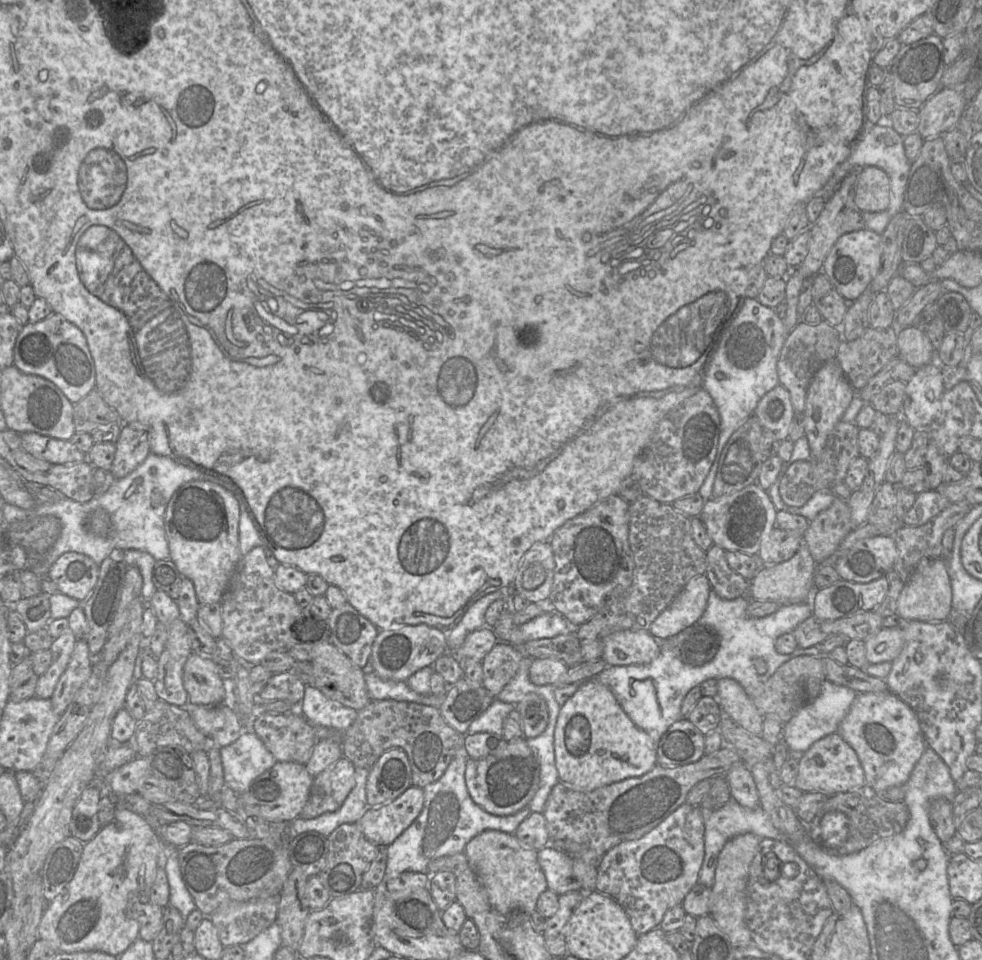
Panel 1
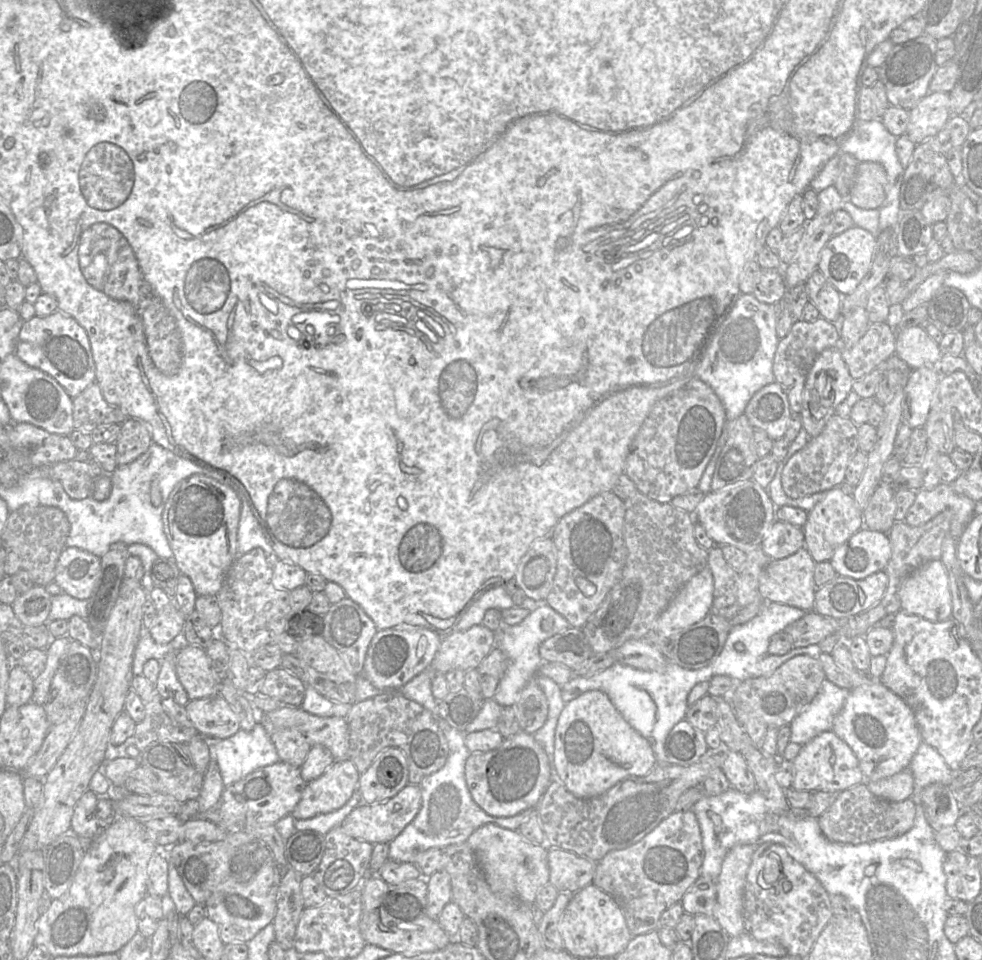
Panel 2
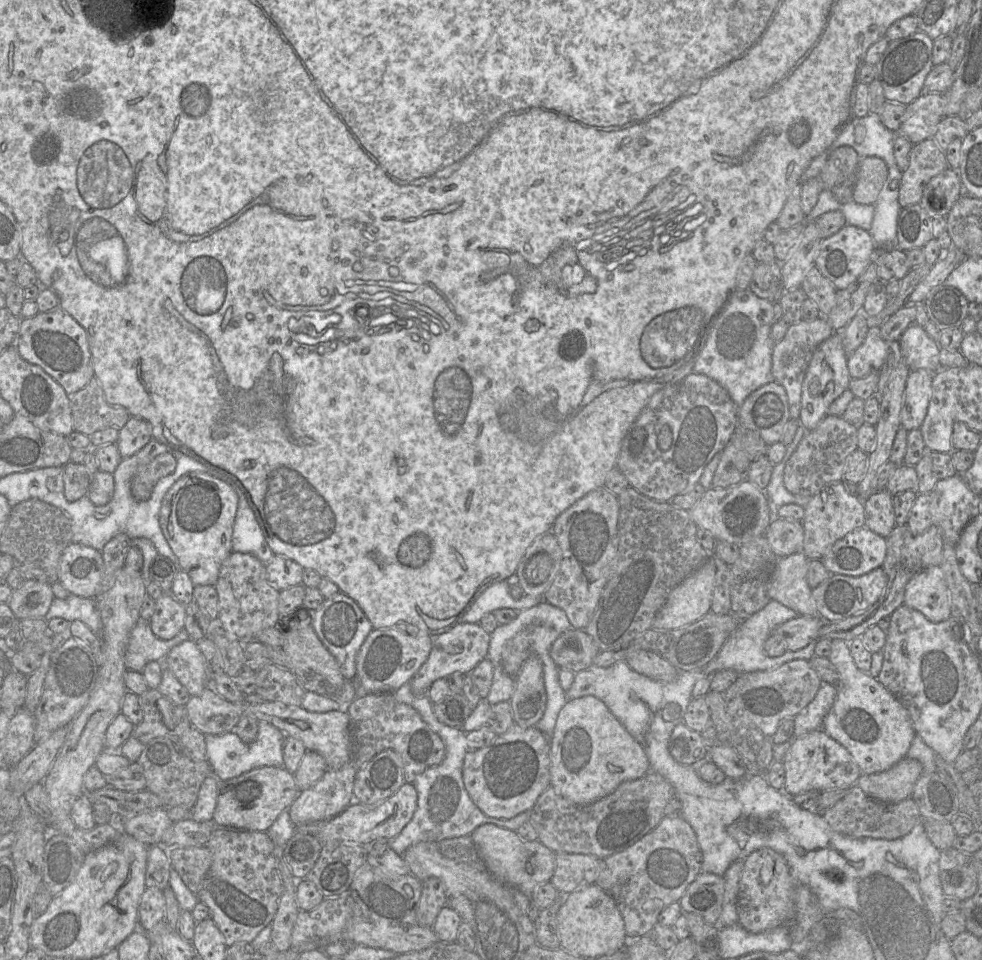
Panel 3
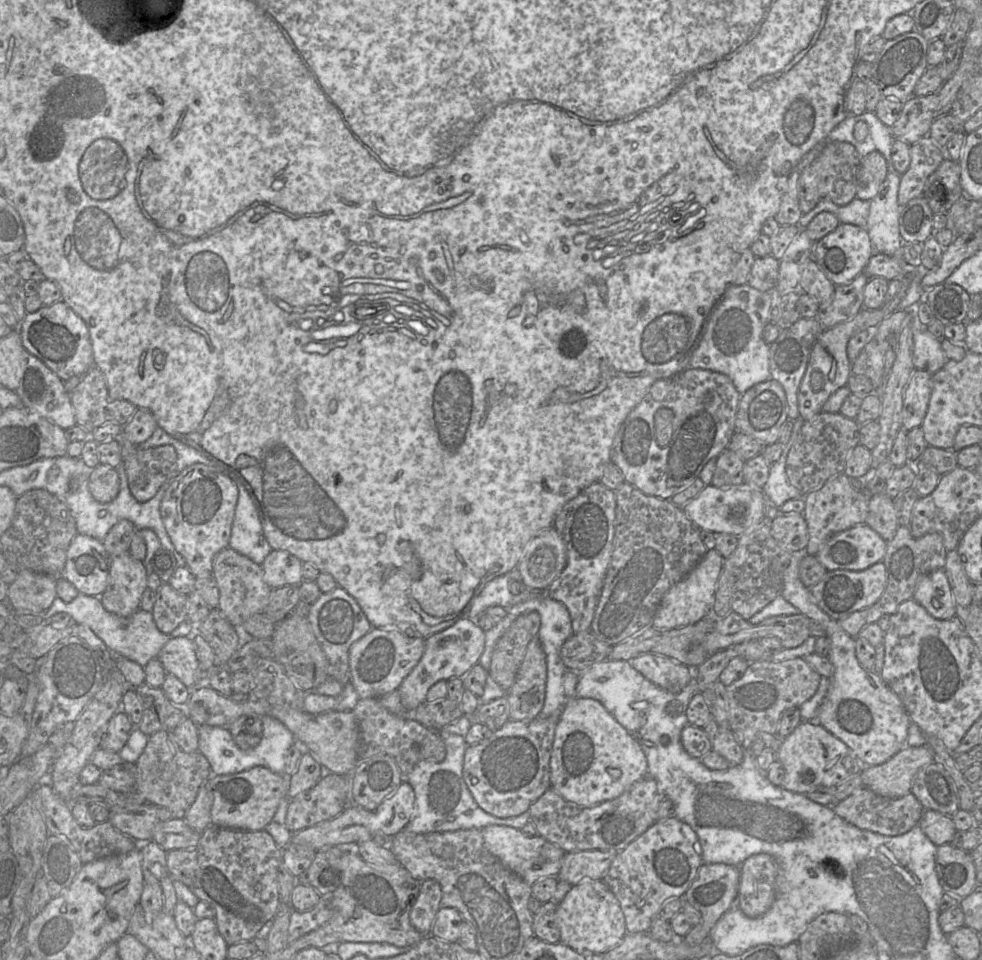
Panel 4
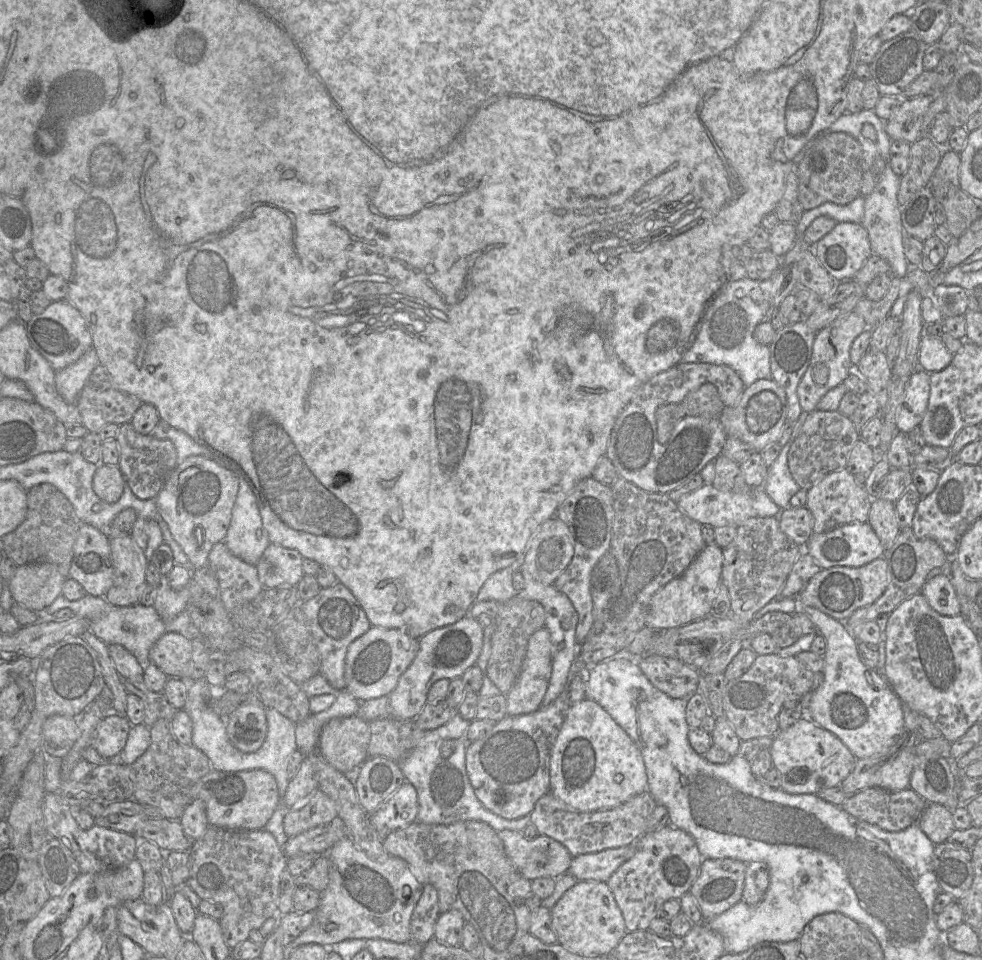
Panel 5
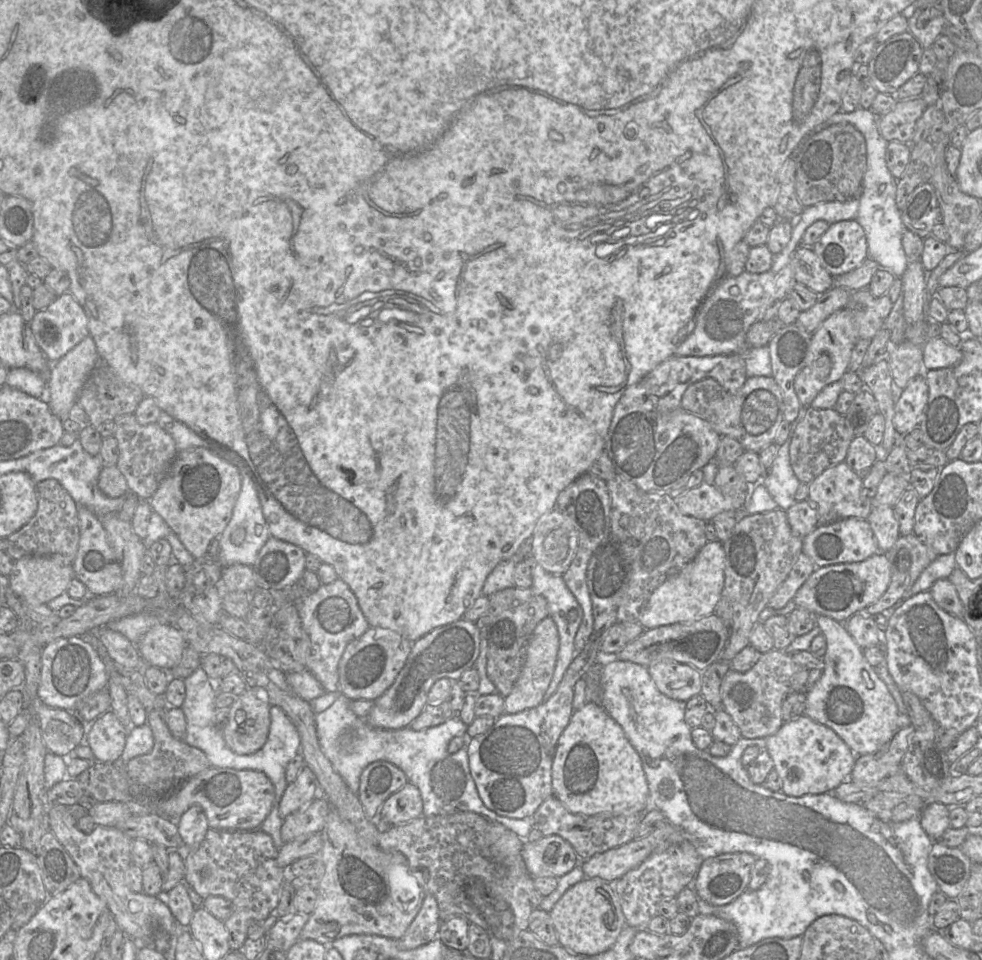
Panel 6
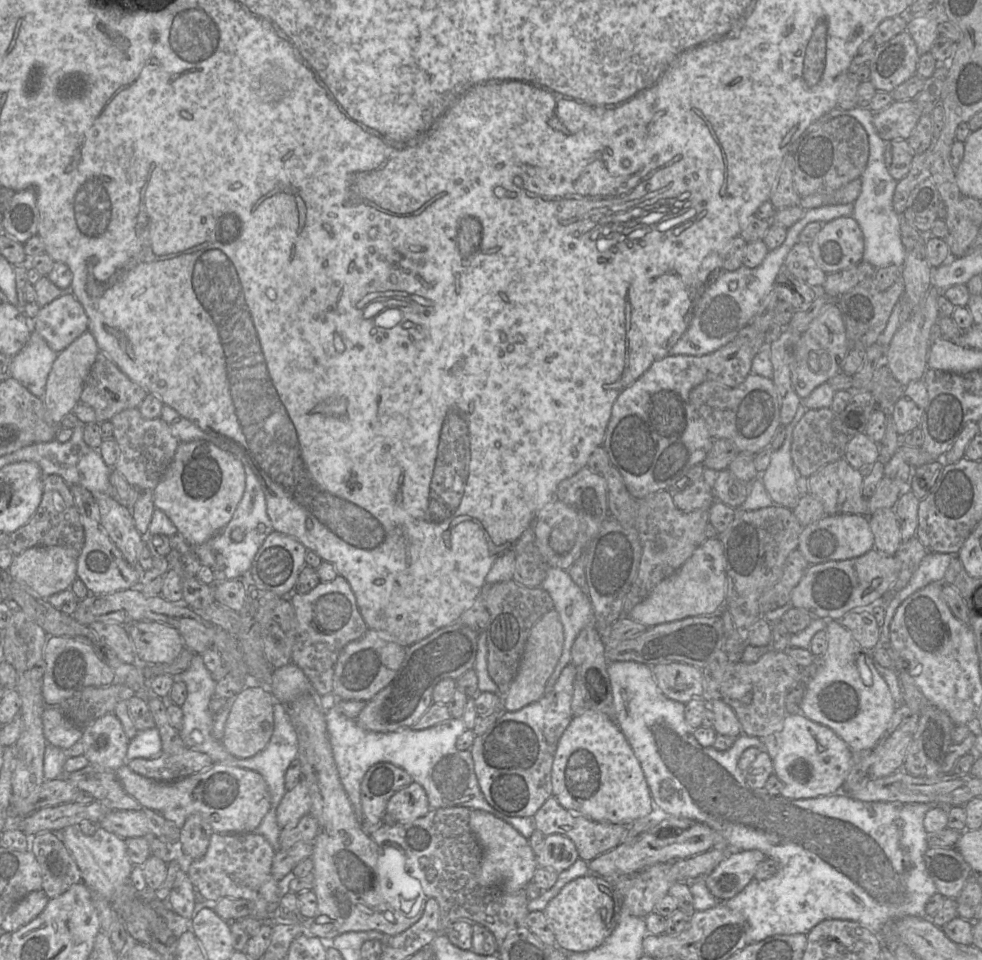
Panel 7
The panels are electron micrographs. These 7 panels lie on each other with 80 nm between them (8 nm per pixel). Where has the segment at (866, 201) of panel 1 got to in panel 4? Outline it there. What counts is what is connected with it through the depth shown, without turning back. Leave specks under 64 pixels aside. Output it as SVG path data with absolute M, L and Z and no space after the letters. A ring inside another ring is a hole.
M873 151L863 157L858 172L856 197L870 201L879 191L887 176L887 164L883 155Z

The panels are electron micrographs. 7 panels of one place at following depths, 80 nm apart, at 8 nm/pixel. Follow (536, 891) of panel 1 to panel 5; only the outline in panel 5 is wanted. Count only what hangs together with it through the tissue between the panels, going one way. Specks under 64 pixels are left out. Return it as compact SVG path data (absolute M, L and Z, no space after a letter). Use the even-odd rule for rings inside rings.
M501 830L498 835L516 869L528 880L559 878L569 871L573 856L560 842L545 836L526 837L522 832Z

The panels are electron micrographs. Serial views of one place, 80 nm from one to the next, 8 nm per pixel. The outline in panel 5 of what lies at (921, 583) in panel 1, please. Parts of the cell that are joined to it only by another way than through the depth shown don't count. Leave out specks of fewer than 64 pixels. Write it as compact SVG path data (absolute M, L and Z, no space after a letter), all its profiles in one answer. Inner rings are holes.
M937 574L928 578L921 593L929 605L944 616L960 614L960 603L951 578L947 574Z

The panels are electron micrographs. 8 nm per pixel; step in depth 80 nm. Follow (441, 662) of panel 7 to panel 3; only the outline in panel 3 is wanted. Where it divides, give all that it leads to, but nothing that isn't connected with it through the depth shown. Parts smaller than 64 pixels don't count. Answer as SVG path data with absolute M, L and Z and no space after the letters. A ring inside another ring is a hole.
M459 622L449 631L431 637L430 654L409 682L415 695L427 694L427 690L435 680L445 679L452 673L470 674L476 665L486 658L490 643L490 634L478 623Z

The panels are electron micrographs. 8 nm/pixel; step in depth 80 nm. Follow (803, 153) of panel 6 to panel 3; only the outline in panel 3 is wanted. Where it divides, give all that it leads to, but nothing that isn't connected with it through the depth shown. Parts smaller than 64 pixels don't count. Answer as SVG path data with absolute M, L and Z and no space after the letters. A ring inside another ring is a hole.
M850 146L834 149L819 174L802 184L801 205L805 215L815 207L822 190L830 190L840 203L852 201L860 157Z

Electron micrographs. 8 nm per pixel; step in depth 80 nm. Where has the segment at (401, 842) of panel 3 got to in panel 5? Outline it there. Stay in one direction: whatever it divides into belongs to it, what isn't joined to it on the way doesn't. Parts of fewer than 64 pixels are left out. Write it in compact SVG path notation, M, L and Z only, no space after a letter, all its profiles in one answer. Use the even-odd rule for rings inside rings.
M457 714L444 725L426 731L420 743L402 761L397 762L406 781L417 791L417 821L447 825L458 821L477 820L487 823L496 831L507 829L522 832L531 823L530 814L518 819L505 819L486 809L475 795L466 772L466 749L470 741L465 734L470 722ZM446 739L456 739L456 747L454 752L444 759L440 753L440 746Z

